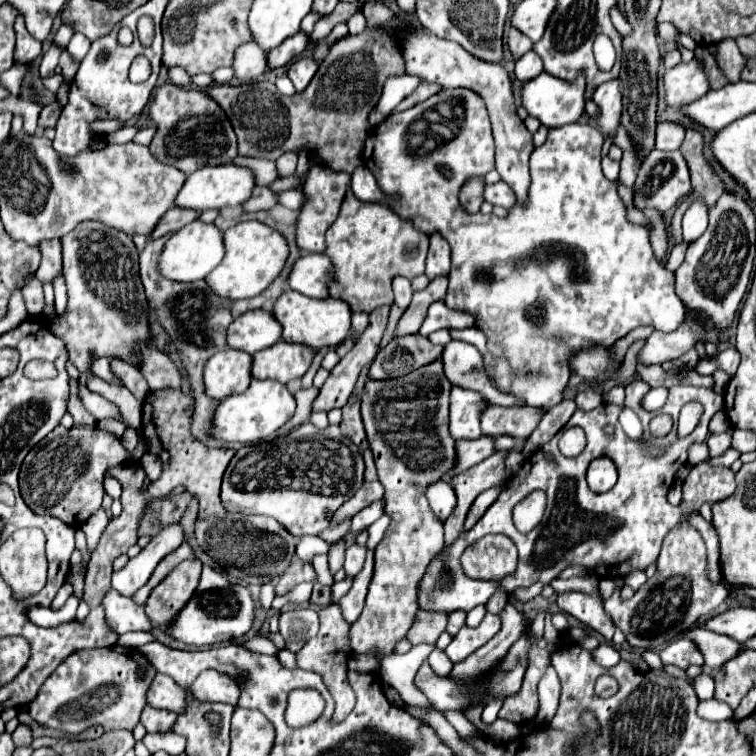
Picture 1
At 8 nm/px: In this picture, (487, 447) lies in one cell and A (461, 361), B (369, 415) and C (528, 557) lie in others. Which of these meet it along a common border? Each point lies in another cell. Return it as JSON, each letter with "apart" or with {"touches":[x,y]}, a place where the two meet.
{"A":"apart","B":{"touches":[456,461]},"C":"apart"}

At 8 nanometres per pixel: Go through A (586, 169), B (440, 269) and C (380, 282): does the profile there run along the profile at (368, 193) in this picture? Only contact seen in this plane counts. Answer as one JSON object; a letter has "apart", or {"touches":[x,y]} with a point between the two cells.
{"A":{"touches":[377,183]},"B":"apart","C":{"touches":[365,200]}}

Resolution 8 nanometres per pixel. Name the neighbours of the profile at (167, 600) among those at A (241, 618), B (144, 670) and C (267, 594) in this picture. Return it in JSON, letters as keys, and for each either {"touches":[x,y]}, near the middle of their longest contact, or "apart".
{"A":{"touches":[184,605]},"B":"apart","C":"apart"}

